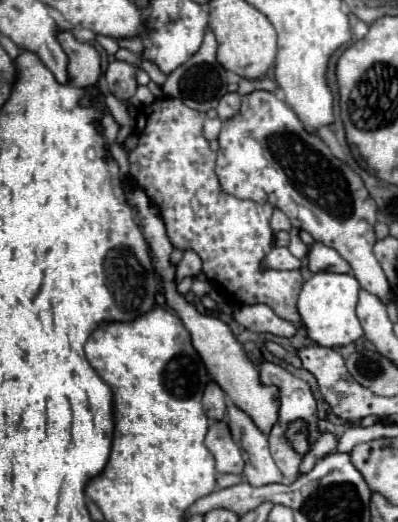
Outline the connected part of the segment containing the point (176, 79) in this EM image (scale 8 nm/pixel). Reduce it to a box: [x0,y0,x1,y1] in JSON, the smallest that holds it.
[163,32,227,112]

